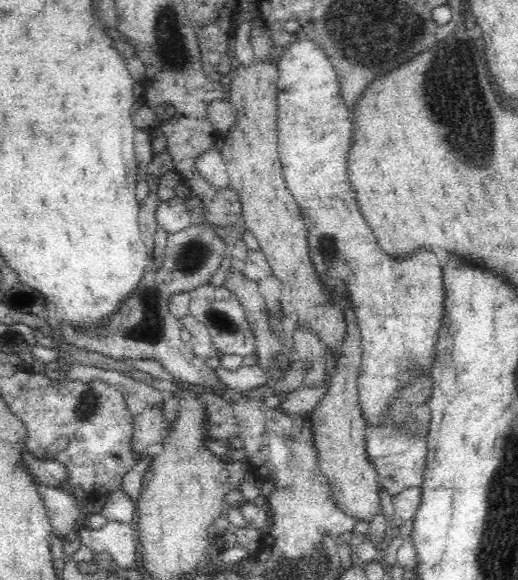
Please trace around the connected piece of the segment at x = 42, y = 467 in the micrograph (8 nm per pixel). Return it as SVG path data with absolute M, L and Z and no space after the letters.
M26 449L20 451L20 460L22 460L26 472L38 484L58 488L68 479L68 472L62 462L36 459Z

